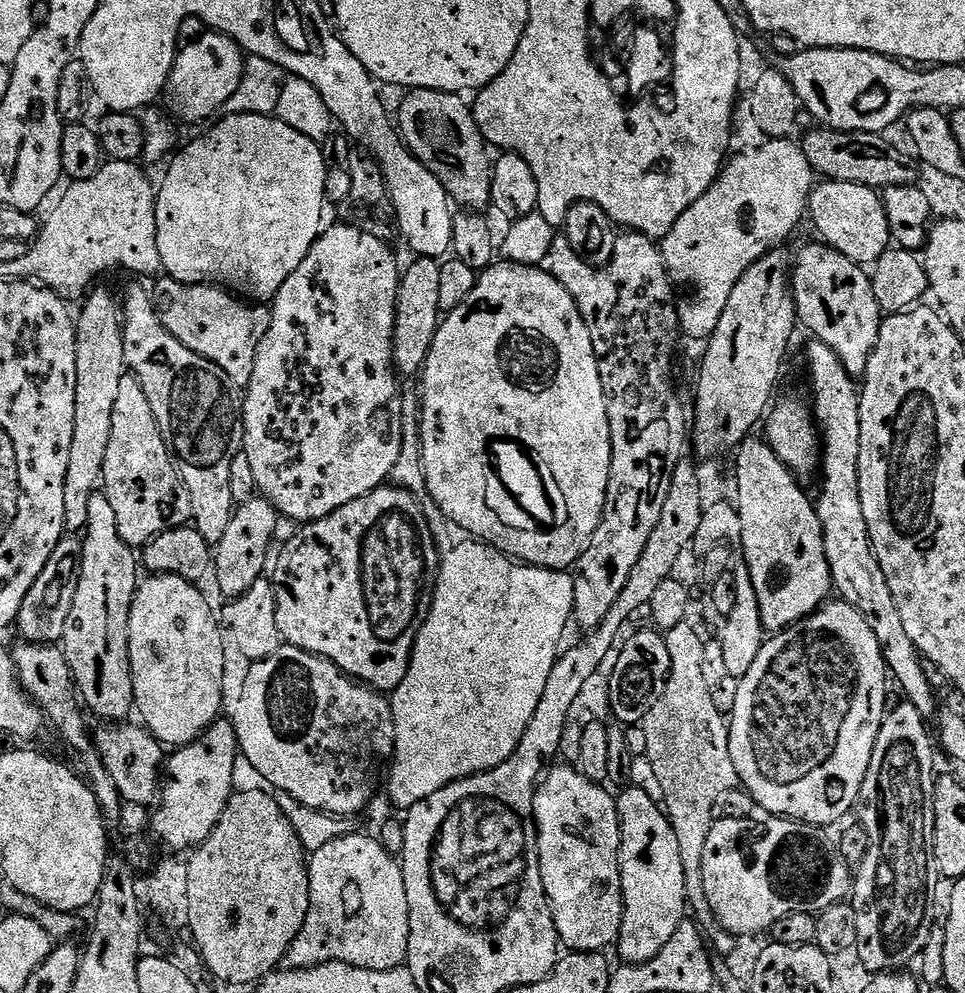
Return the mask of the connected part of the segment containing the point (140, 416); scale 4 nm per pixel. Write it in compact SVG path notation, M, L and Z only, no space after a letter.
M131 374L122 378L118 386L118 402L114 402L102 492L110 506L114 506L118 534L133 550L143 549L158 534L171 528L183 528L192 520L192 495L181 480L174 457L156 425L144 385Z

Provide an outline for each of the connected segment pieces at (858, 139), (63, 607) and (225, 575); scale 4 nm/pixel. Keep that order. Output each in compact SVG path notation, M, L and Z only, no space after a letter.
M823 126L814 127L812 133L802 140L802 147L809 164L816 174L829 180L841 180L861 184L867 188L883 190L915 185L920 176L921 165L911 151L895 148L879 132L840 132Z
M65 535L59 546L50 554L42 574L30 586L26 598L16 615L15 631L20 631L20 638L32 644L56 644L64 636L66 618L70 618L70 606L74 606L74 594L80 577L81 541L75 535Z
M253 498L239 505L233 511L226 526L226 534L214 545L214 577L224 598L241 596L254 582L265 575L264 563L268 560L268 547L272 544L272 535L276 532L278 513L276 507L266 499Z

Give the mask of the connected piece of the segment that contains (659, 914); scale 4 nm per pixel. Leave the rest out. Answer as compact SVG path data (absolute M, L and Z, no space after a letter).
M644 788L623 789L624 793L616 796L616 809L620 819L620 890L624 893L624 913L620 922L621 961L624 964L641 964L648 962L674 938L674 930L686 918L684 907L688 904L688 888L690 881L682 870L682 854L678 850L678 834L674 834L674 826L668 821L667 811L659 803L652 801L652 796Z

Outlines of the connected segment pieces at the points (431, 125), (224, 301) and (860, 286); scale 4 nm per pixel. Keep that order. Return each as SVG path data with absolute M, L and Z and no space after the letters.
M425 88L409 91L405 96L408 97L400 104L398 131L409 152L424 163L426 170L430 170L430 174L434 174L434 178L438 178L438 182L442 182L449 197L457 205L460 203L461 209L484 210L484 207L487 209L492 203L492 165L494 160L491 155L488 157L489 145L476 125L469 101L464 101L467 99L463 95L454 92L435 92Z
M160 278L153 284L156 285L151 285L150 295L162 326L182 346L214 362L233 385L248 385L254 374L256 351L268 329L269 309L253 306L214 284L183 284L171 278Z
M823 242L808 244L800 253L794 256L794 267L790 272L790 287L792 299L796 302L796 315L802 318L802 324L813 332L815 339L821 344L830 346L834 354L846 366L846 370L853 378L863 377L866 366L870 362L870 354L876 348L880 337L882 311L875 300L872 281L869 273L841 252L835 252Z

